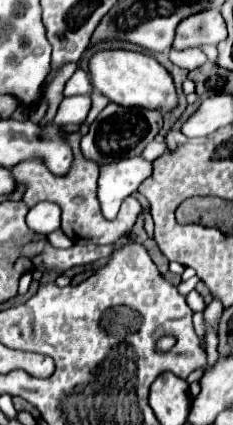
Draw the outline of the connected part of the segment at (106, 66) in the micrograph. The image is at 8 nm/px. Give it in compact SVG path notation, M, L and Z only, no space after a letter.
M129 50L97 52L89 60L89 72L93 88L119 106L141 106L147 110L161 110L163 114L173 112L179 106L177 88L171 74L149 54Z

